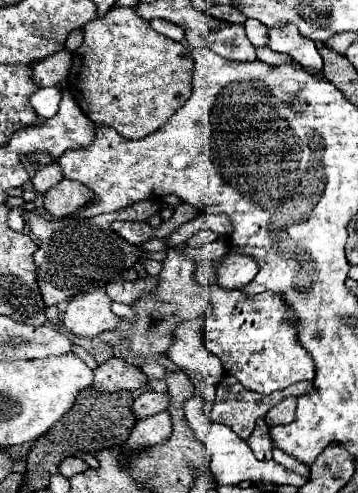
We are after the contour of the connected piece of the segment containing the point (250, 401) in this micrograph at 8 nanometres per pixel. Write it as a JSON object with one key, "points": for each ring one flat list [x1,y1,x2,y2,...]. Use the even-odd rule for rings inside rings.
{"points":[[224,376,220,386,218,386,218,392,216,392,216,402,212,406,212,412,210,412,210,418,214,422,222,422,226,426,230,426,240,438,248,438,250,432,254,430,254,424,256,424,256,418,260,416,266,416,266,412,278,404,280,400,288,398,288,396,300,396,300,394,306,394,312,390,312,384,304,382,304,384,294,384,282,392,274,392,274,394,268,394,268,396,262,396,258,392,252,392,252,390,246,390,238,380,234,380,234,376]]}

